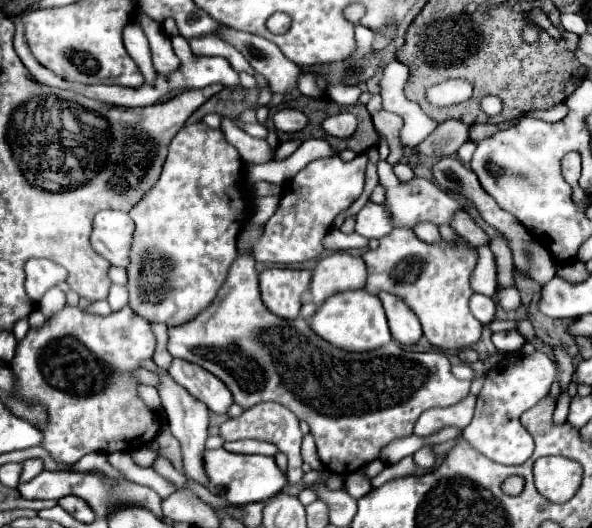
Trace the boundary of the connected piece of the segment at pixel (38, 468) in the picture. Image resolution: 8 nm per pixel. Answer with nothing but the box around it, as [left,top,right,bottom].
[19,458,43,482]

